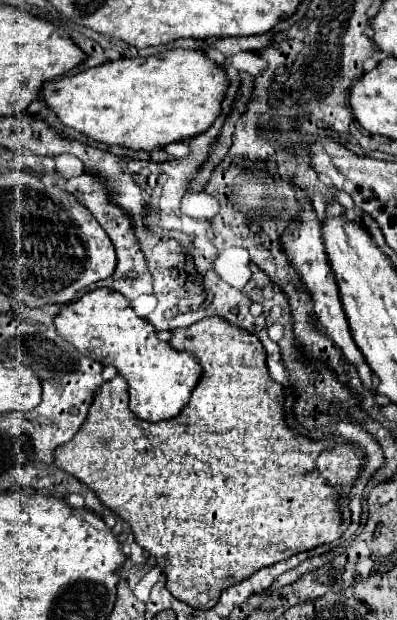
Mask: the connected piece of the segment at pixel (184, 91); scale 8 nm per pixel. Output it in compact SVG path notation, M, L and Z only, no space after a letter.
M170 49L152 57L136 59L126 57L118 61L108 61L100 67L92 67L76 75L58 77L52 83L44 85L42 99L48 103L48 107L58 115L58 119L64 125L88 135L94 141L154 151L174 141L188 141L204 133L208 127L212 127L214 119L222 111L226 89L228 89L226 71L212 59L208 59L204 51Z

